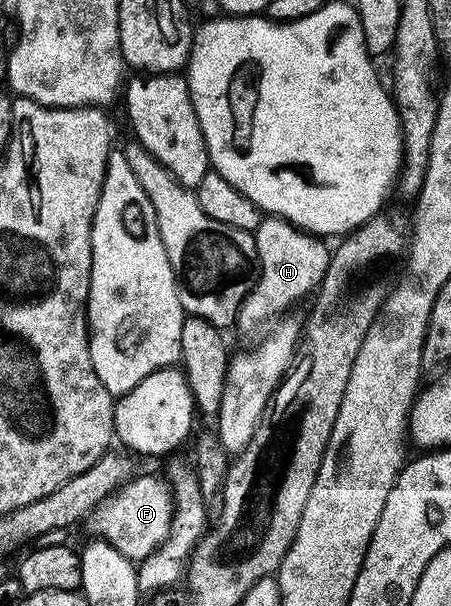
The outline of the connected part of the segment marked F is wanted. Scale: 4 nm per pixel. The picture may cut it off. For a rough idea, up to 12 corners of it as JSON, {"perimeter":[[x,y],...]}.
{"perimeter":[[137,474],[86,526],[137,563],[173,521],[163,477]]}

